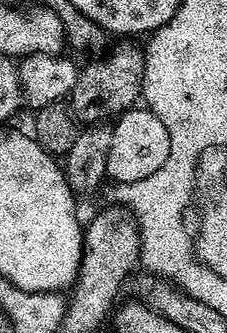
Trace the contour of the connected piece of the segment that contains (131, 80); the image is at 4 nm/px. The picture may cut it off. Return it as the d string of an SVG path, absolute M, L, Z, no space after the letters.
M131 41L121 42L124 42L121 46L114 47L112 51L109 49L93 57L96 58L93 62L79 67L76 83L70 95L70 109L81 123L115 119L125 110L133 109L141 101L144 88L144 51L139 45L131 46L128 43Z

